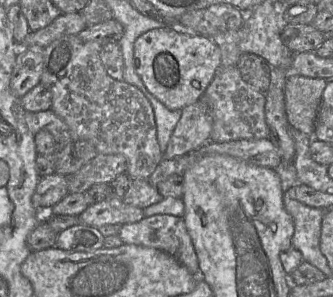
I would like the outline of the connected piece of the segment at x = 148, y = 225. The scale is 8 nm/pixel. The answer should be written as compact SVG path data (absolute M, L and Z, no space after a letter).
M156 214L123 224L117 236L126 244L151 247L174 257L195 277L200 276L198 258L182 217Z

